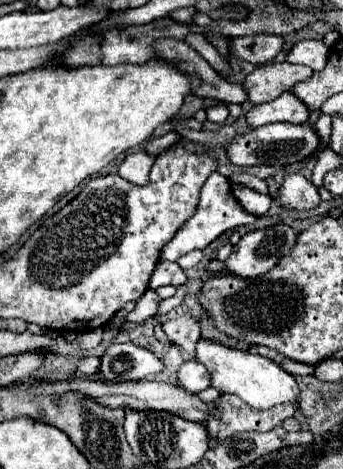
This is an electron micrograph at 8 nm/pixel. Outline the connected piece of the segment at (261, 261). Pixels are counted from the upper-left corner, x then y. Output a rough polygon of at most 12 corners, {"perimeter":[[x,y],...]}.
{"perimeter":[[286,224],[248,232],[224,272],[258,278],[292,250]]}

